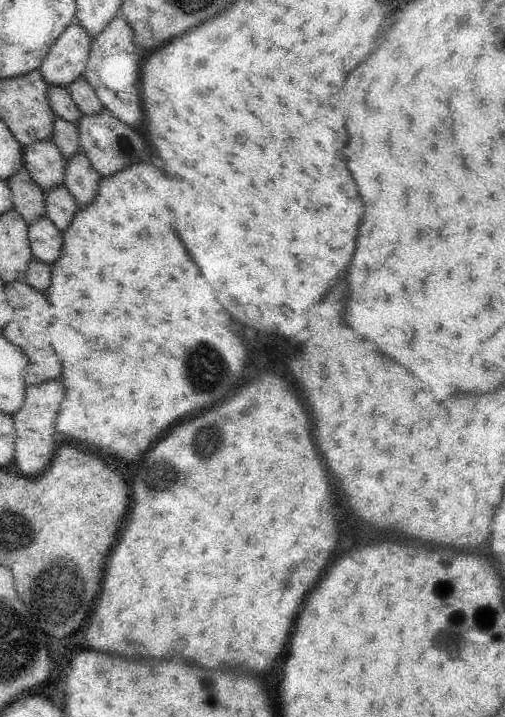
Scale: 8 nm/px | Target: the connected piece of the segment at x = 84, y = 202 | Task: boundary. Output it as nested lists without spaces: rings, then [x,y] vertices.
[[[79,149],[74,156],[66,158],[64,184],[79,206],[88,206],[94,202],[100,188],[100,176],[82,150]]]

